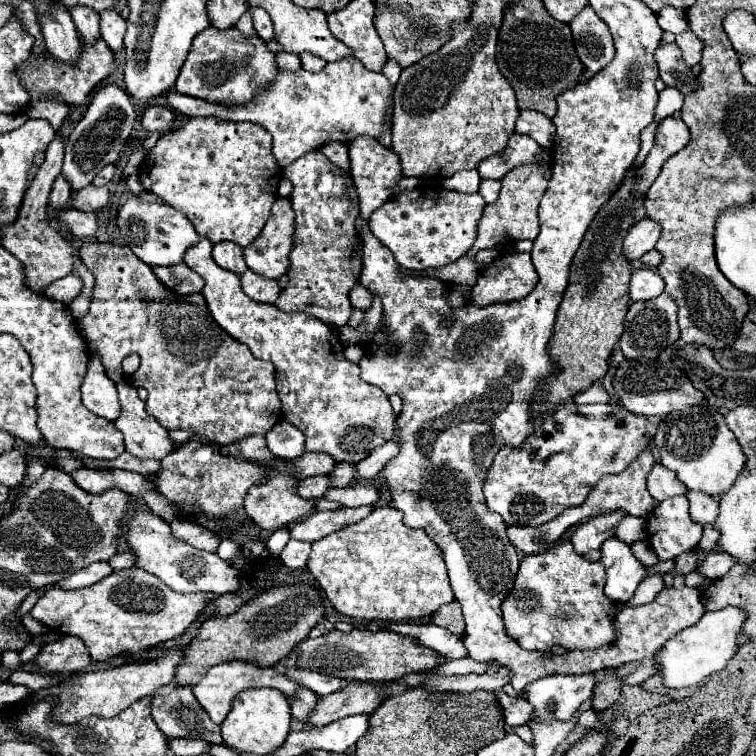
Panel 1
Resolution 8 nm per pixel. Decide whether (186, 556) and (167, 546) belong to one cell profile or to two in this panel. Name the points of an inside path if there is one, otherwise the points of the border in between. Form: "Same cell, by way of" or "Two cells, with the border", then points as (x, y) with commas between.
Same cell, by way of (171, 557)

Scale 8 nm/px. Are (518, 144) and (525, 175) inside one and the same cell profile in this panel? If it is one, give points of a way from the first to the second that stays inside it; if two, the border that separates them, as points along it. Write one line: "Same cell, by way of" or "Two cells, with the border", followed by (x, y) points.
Two cells, with the border (501, 181), (514, 168), (539, 163), (546, 150)

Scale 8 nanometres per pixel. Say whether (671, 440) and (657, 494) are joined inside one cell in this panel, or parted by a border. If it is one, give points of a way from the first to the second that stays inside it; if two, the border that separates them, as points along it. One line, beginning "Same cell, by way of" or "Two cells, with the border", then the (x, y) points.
Two cells, with the border (658, 460), (661, 462), (661, 465), (673, 470), (673, 473), (677, 475), (680, 482), (686, 485), (687, 489)

